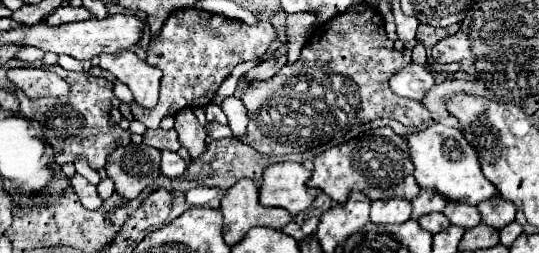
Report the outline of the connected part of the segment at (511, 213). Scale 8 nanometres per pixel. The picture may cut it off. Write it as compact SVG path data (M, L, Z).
M500 195L490 197L488 201L480 203L478 209L482 213L482 223L486 223L494 229L506 227L516 217L516 207L510 201L504 201L504 197L500 197Z

